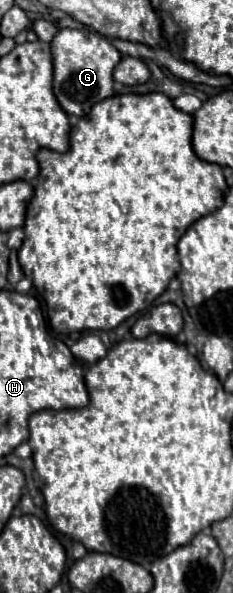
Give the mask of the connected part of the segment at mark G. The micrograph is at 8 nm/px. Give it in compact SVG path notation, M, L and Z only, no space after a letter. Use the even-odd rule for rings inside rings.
M59 29L51 41L51 53L55 65L53 93L65 113L83 117L95 103L113 95L113 69L121 61L121 53L109 43L107 37L95 31Z

